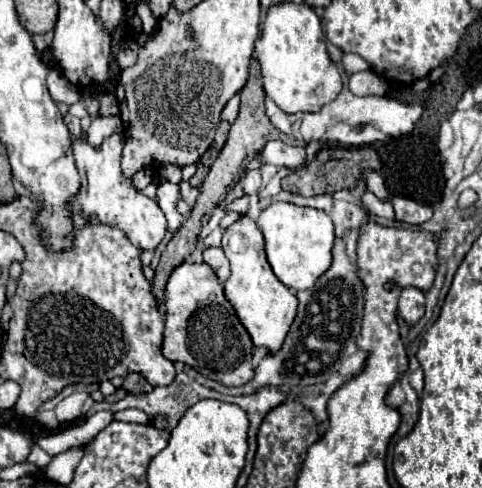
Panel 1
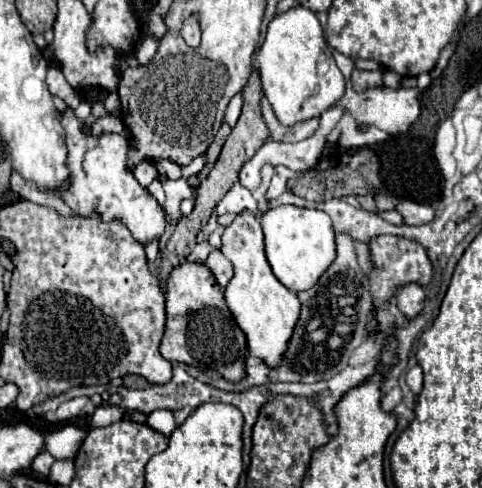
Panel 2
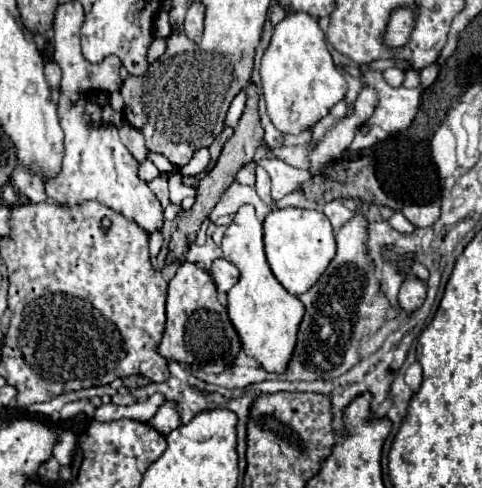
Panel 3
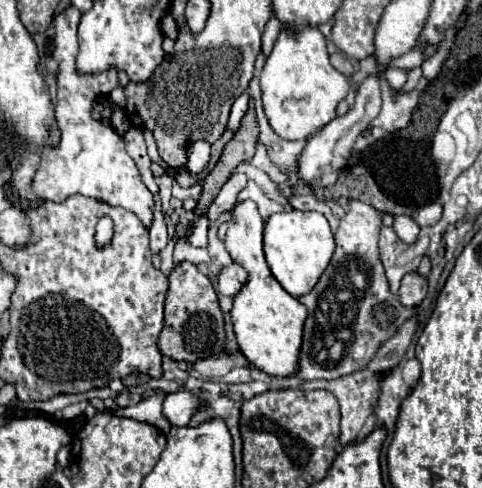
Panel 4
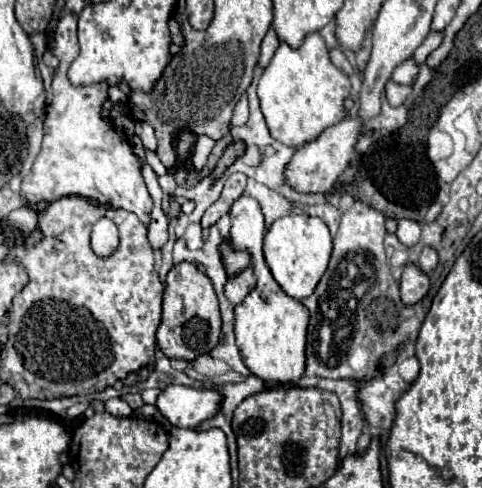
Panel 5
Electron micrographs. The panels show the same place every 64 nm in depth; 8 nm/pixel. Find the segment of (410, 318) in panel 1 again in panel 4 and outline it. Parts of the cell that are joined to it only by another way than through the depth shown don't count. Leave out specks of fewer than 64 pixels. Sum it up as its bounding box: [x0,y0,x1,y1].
[398,272,428,308]

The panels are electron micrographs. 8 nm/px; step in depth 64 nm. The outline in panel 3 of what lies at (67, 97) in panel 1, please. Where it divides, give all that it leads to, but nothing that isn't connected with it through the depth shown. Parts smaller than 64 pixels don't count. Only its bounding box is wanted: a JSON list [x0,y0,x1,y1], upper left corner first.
[44,62,60,90]

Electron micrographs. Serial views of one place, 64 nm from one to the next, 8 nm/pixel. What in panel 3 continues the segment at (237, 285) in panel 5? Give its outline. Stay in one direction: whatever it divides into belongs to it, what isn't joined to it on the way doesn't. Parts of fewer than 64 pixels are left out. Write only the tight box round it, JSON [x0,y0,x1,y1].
[210,258,240,294]

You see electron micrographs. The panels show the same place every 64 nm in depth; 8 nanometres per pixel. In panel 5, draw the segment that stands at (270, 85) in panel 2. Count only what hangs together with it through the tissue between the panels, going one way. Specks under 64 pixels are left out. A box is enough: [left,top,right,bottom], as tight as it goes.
[258,32,350,146]

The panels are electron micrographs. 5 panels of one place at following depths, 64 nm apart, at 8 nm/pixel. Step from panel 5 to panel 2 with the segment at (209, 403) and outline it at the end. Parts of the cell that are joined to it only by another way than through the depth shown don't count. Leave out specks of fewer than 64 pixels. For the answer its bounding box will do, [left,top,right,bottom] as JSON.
[148,410,174,436]

